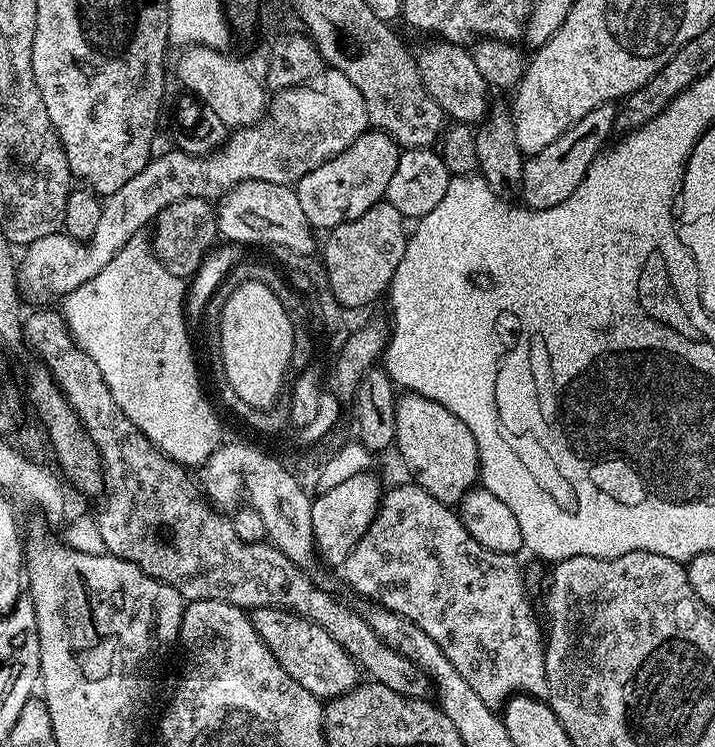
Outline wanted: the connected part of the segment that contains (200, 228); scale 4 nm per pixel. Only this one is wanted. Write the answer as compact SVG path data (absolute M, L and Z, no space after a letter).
M190 197L168 205L157 215L152 226L152 249L170 274L183 280L191 279L196 274L219 237L215 209L215 205L207 198Z

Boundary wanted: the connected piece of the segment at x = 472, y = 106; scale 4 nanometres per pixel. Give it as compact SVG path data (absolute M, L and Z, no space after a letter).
M433 41L428 50L416 61L422 74L423 84L427 92L439 104L439 108L453 121L460 124L476 124L483 121L489 113L488 93L490 87L480 74L471 51L463 45L451 44L448 41Z

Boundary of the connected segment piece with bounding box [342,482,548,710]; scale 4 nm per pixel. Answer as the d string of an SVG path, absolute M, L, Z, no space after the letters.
M409 482L409 484L400 484L397 488L390 489L389 492L387 489L383 493L380 509L376 512L374 522L366 530L366 534L362 534L362 538L356 543L351 554L344 559L342 571L344 571L345 578L348 579L349 586L358 595L365 596L363 598L365 601L378 603L382 607L406 617L422 630L426 630L426 634L430 634L430 638L434 638L434 642L438 642L438 646L444 651L446 658L450 658L450 662L454 662L454 670L458 670L458 674L462 674L462 678L466 678L466 682L470 682L470 686L478 694L478 698L482 698L482 702L486 702L486 706L490 706L493 710L500 710L517 694L537 698L544 698L548 695L546 662L544 661L546 632L542 627L541 617L539 620L535 610L532 609L532 600L528 597L527 586L524 585L524 572L520 569L520 564L516 559L517 557L510 552L486 550L486 546L482 546L468 533L466 526L460 521L459 515L449 505L438 502L438 498L434 498L434 494L430 494L422 485Z

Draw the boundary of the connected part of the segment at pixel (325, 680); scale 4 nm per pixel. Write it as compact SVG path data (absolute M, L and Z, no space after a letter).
M258 608L251 613L251 617L254 630L260 635L262 642L266 642L282 670L286 670L286 674L290 674L294 682L306 686L310 694L331 698L356 687L356 661L346 649L338 646L338 642L334 642L334 638L330 638L330 634L326 634L322 626L312 624L305 616L298 616L283 608Z

